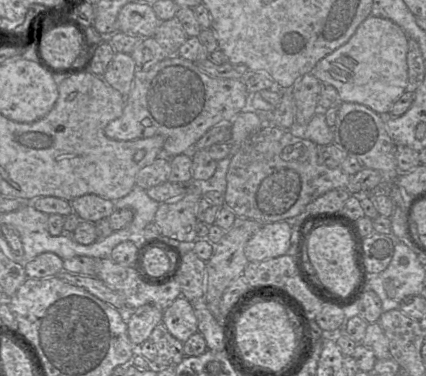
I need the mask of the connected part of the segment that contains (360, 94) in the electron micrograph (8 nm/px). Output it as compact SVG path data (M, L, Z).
M368 16L342 46L323 57L312 73L336 88L342 102L369 107L378 114L390 114L395 102L406 92L408 37L393 21Z

